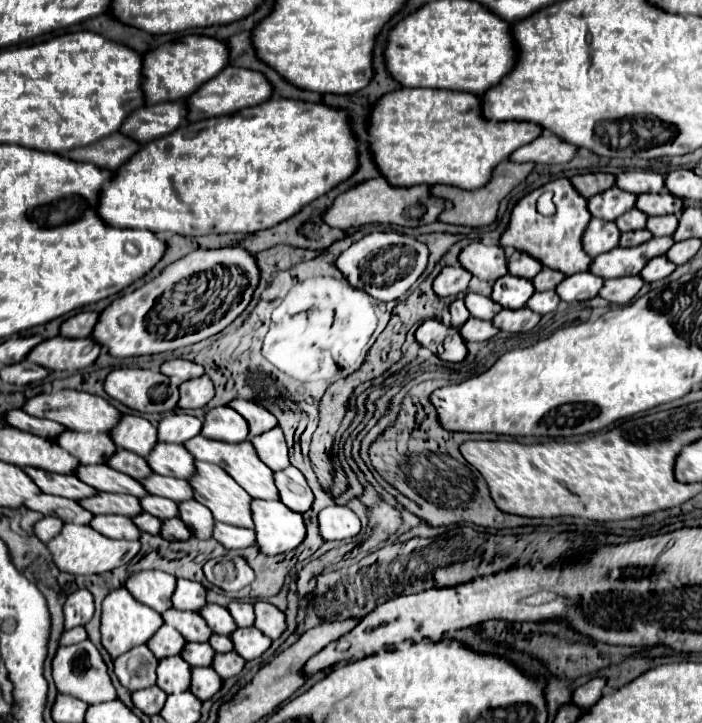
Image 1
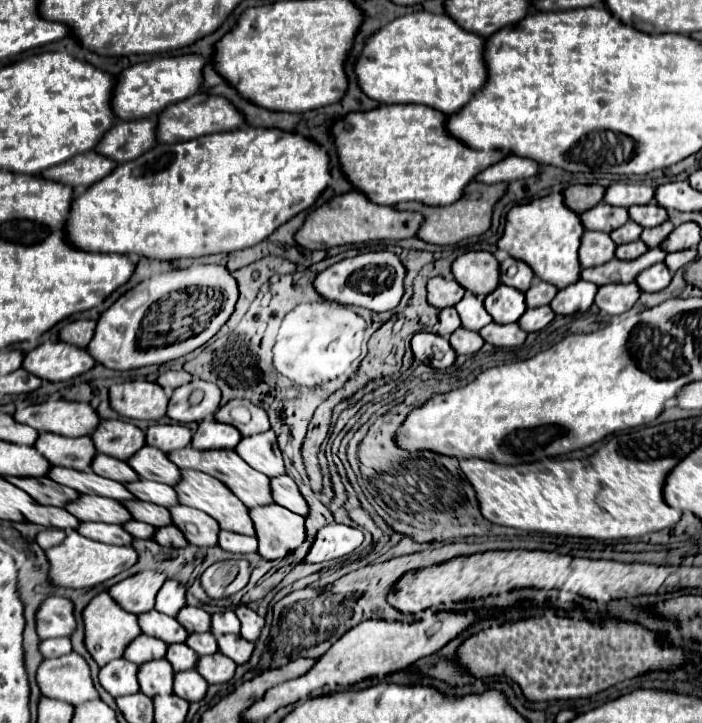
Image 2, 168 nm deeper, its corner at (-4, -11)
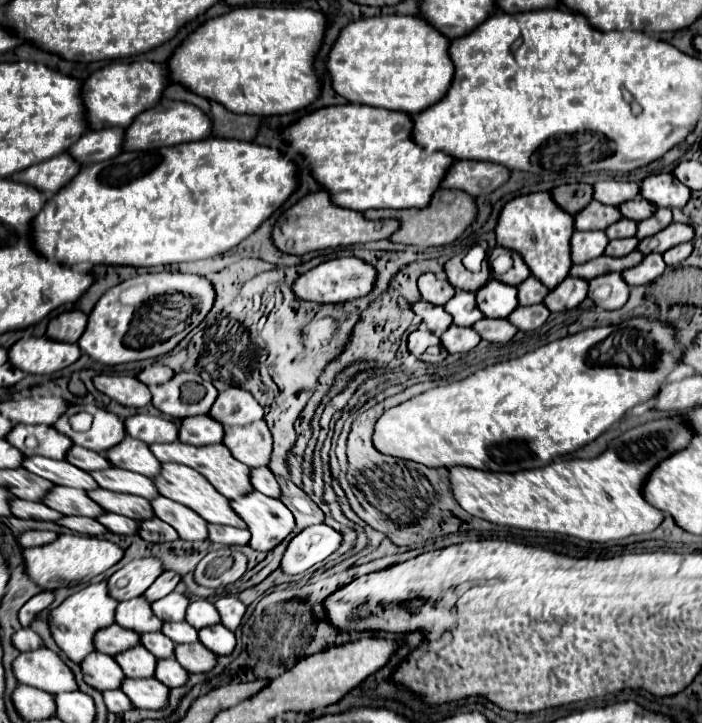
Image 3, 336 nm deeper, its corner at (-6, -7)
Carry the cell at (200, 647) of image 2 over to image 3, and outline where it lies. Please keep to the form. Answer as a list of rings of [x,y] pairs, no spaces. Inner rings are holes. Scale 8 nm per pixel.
[[[165,623],[161,633],[165,633],[175,643],[197,643],[199,641],[197,629],[191,627],[189,623]]]

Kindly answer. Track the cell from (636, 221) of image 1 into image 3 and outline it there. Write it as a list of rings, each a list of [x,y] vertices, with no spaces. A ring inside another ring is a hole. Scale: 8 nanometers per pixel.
[[[621,219],[619,223],[613,223],[611,227],[607,227],[607,237],[609,239],[621,239],[621,237],[635,237],[637,233],[637,223],[631,219]]]

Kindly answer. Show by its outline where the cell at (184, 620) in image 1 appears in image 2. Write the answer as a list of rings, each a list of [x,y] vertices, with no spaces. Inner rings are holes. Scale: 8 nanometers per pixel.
[[[147,611],[137,615],[137,623],[141,633],[157,637],[165,643],[183,643],[187,631],[169,615],[161,615],[159,611]]]

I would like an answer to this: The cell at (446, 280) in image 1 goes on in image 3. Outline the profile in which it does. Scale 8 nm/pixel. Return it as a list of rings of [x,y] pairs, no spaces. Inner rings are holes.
[[[433,273],[419,277],[419,291],[425,301],[435,305],[445,305],[455,295],[455,287],[447,279],[437,279]]]

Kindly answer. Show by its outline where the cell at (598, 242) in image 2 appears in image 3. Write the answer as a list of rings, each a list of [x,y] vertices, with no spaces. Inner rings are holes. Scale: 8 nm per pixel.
[[[575,231],[571,239],[571,259],[573,263],[587,263],[603,255],[609,239],[605,231]]]

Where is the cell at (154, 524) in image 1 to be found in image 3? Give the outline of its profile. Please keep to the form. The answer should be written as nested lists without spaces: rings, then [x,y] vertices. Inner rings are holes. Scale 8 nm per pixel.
[[[103,513],[101,517],[97,517],[97,521],[105,525],[109,531],[119,533],[119,535],[133,535],[139,531],[139,521],[133,521],[115,513]]]

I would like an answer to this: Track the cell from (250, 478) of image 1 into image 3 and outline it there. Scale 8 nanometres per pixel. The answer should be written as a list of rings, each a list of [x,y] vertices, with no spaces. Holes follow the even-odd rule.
[[[175,441],[175,443],[169,443],[169,445],[151,445],[151,451],[161,463],[173,461],[173,463],[181,463],[181,465],[189,465],[189,467],[197,469],[227,499],[237,499],[237,497],[243,497],[243,495],[255,491],[251,487],[251,469],[245,463],[239,463],[223,443],[205,445],[205,447],[193,447],[193,445],[185,445],[181,441]]]

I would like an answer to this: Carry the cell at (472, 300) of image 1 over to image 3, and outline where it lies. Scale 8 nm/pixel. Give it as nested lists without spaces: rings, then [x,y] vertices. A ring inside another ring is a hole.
[[[457,291],[455,297],[445,305],[445,311],[451,313],[455,325],[463,327],[471,327],[475,321],[485,317],[475,303],[475,293],[469,291]]]

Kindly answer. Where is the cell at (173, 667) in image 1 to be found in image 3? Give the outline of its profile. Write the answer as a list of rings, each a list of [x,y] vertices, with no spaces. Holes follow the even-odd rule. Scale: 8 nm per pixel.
[[[133,647],[131,651],[123,651],[115,657],[115,661],[121,665],[123,673],[131,679],[155,677],[155,661],[157,659],[145,647]]]

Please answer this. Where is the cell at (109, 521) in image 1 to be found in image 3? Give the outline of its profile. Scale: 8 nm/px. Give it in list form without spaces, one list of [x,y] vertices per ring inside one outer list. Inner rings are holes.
[[[63,517],[57,521],[57,525],[63,525],[81,535],[93,535],[93,537],[107,533],[107,527],[103,527],[97,519],[91,519],[91,517]]]

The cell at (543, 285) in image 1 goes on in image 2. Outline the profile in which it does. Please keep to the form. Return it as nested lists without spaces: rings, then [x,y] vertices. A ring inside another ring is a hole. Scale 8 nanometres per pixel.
[[[535,279],[533,285],[529,287],[529,291],[525,293],[525,303],[527,303],[527,307],[549,305],[555,295],[557,295],[557,287],[553,287],[551,283],[545,283],[541,279]]]

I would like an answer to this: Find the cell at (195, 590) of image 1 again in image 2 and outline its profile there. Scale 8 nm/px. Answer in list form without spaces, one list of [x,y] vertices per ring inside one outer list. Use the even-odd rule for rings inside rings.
[[[167,579],[163,583],[163,587],[157,593],[155,599],[155,609],[159,613],[165,613],[169,617],[177,615],[177,607],[185,607],[185,595],[183,595],[185,587],[181,583],[177,583],[175,579]]]

